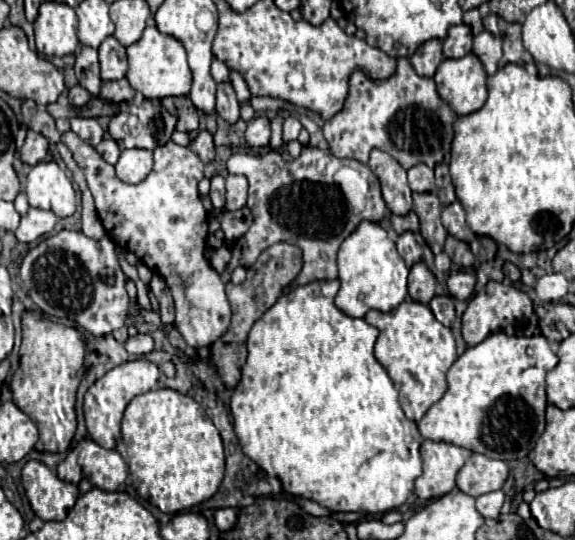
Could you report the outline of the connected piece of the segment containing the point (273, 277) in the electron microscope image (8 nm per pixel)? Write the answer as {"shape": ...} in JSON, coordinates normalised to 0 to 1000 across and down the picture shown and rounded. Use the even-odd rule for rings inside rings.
{"shape":[[[482,450],[461,461],[454,476],[430,498],[430,517],[419,528],[405,528],[402,520],[391,528],[395,535],[395,554],[402,561],[402,602],[398,609],[367,639],[367,657],[377,676],[377,691],[388,702],[395,720],[409,720],[412,709],[419,706],[419,680],[426,676],[430,665],[430,620],[447,591],[457,587],[457,580],[489,550],[492,535],[513,520],[527,494],[527,476],[523,461],[503,450]]]}

